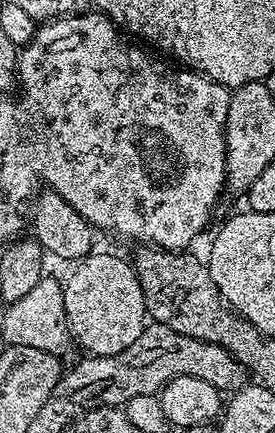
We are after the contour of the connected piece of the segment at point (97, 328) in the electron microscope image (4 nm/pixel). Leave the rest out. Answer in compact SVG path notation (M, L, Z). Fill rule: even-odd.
M90 253L78 263L63 286L68 323L79 326L92 355L116 354L141 334L148 321L146 300L134 265L115 254Z

